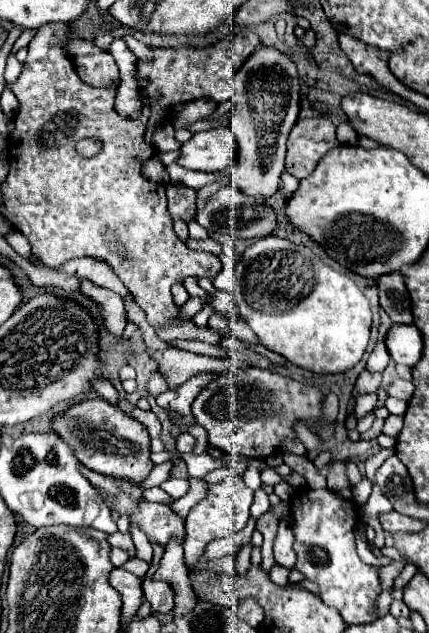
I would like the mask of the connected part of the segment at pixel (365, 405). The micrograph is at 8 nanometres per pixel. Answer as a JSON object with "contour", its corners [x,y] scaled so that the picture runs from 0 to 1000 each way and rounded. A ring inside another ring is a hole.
{"contour":[[[844,621],[830,627],[830,659],[848,659],[858,649],[867,649],[881,637],[881,624],[876,621]]]}

